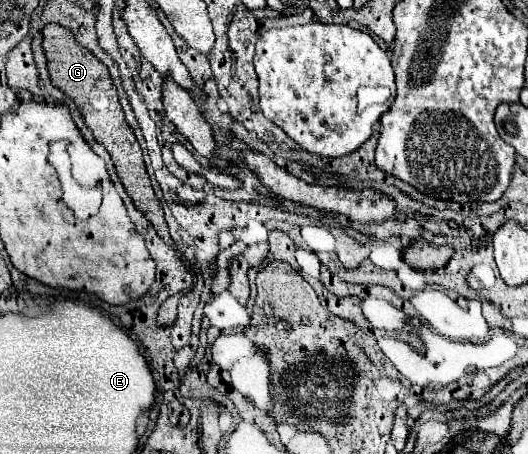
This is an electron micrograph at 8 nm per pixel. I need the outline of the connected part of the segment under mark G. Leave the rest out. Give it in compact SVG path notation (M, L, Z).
M45 25L45 29L43 29L43 49L45 49L45 55L47 55L51 81L67 97L71 97L75 101L81 115L85 117L87 127L93 131L95 139L107 147L107 151L109 151L109 155L115 163L117 175L119 175L127 195L131 197L133 205L153 223L159 237L167 245L175 247L175 243L169 235L167 223L165 223L165 213L159 205L159 199L153 193L153 187L151 187L151 181L149 181L149 175L147 175L147 169L145 169L145 163L143 163L143 153L141 153L139 141L137 141L133 129L125 121L125 113L119 105L119 95L117 95L117 89L113 87L107 65L101 63L97 57L93 57L91 51L81 47L79 41L75 41L73 33L69 29L63 29L61 25Z

